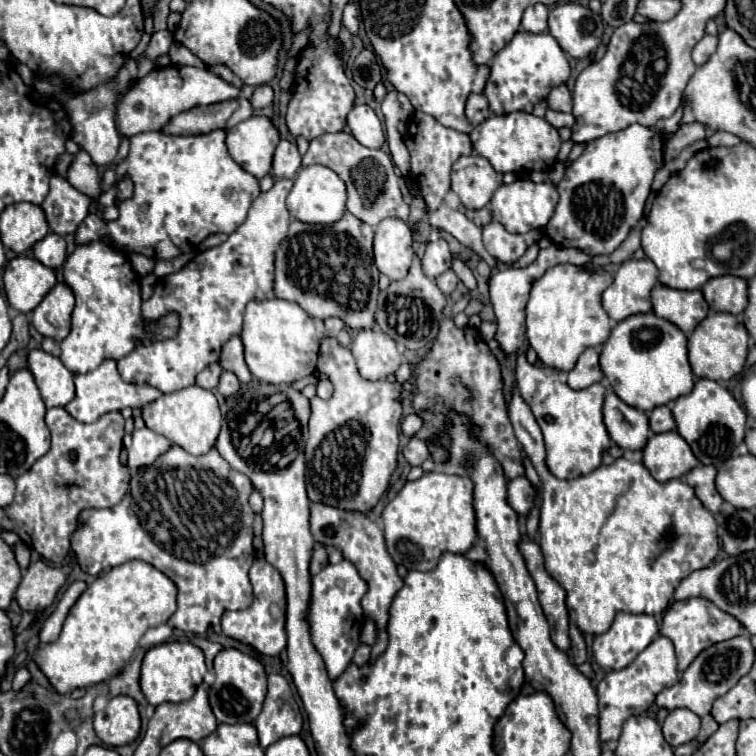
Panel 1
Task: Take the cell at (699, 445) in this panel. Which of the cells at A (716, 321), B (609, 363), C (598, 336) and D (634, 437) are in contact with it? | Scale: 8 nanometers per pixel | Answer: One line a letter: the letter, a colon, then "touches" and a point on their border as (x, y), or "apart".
A: touches (711, 379)
B: touches (685, 394)
C: apart
D: apart

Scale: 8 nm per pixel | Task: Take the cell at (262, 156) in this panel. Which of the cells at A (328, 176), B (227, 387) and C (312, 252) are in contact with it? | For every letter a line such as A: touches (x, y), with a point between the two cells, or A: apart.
A: apart
B: apart
C: apart

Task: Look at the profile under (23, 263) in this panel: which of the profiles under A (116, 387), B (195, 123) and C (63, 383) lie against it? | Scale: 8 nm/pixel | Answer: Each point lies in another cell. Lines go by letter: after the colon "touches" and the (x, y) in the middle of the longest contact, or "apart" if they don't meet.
A: apart
B: apart
C: apart

